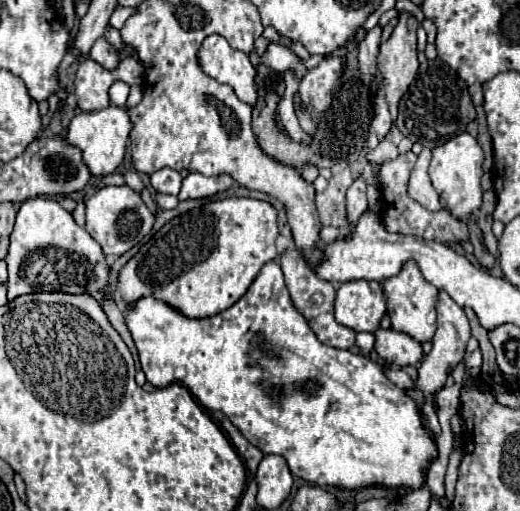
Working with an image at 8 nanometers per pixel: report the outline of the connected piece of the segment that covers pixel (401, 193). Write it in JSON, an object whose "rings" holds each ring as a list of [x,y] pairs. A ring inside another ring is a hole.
{"rings":[[[413,151],[399,155],[395,161],[383,163],[381,165],[381,179],[383,179],[383,201],[385,201],[385,209],[383,209],[383,225],[387,231],[391,233],[411,233],[415,237],[423,237],[423,239],[435,239],[439,243],[457,243],[457,241],[465,241],[467,239],[467,225],[463,221],[457,221],[451,217],[451,213],[447,211],[437,211],[431,213],[427,209],[423,209],[415,199],[409,197],[407,193],[407,185],[409,185],[409,177],[413,171],[413,165],[417,161],[417,155]]]}

